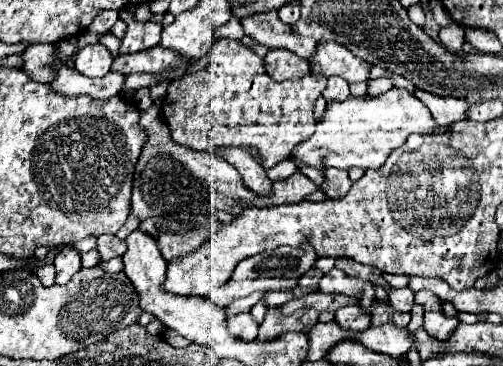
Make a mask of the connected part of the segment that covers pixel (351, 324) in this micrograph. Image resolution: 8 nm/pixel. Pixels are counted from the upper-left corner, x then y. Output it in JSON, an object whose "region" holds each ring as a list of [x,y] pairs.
{"region":[[[358,305],[352,307],[342,307],[340,311],[336,311],[334,321],[348,331],[364,331],[370,327],[370,313],[366,313],[364,309],[360,309]]]}

